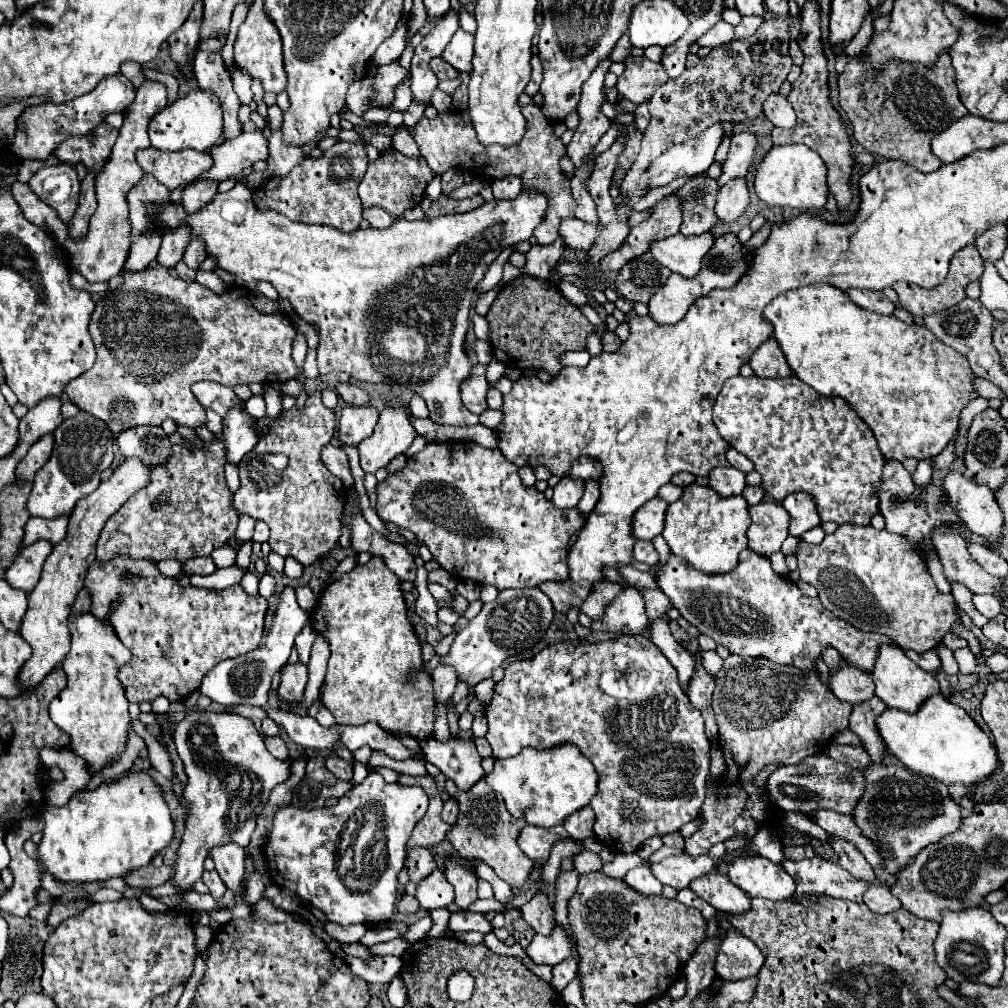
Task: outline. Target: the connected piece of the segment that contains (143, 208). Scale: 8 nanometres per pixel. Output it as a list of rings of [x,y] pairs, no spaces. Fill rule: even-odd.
[[[145,174],[141,178],[141,184],[137,184],[127,194],[127,200],[129,200],[131,234],[139,236],[153,222],[153,216],[149,214],[149,206],[163,206],[163,204],[167,204],[171,200],[171,192],[161,182],[157,182],[153,176]]]

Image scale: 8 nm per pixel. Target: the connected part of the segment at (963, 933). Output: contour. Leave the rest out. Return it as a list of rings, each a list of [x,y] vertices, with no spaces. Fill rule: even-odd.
[[[965,908],[965,910],[945,910],[941,912],[941,928],[935,938],[937,964],[947,972],[947,976],[961,984],[963,980],[981,982],[987,986],[997,986],[1003,974],[1003,942],[1005,928],[991,918],[989,910]]]

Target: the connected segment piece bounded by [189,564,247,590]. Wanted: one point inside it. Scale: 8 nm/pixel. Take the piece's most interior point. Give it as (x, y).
(225, 577)

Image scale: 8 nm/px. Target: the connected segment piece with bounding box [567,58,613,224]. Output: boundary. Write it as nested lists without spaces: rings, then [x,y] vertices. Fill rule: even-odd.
[[[609,58],[601,60],[601,64],[597,64],[597,68],[591,72],[589,80],[583,84],[581,102],[579,102],[579,108],[577,108],[579,118],[581,118],[581,120],[579,120],[579,128],[575,130],[573,140],[571,140],[571,144],[567,146],[567,156],[571,158],[571,162],[573,162],[573,166],[575,166],[575,176],[571,178],[571,190],[573,190],[573,196],[575,196],[575,200],[577,200],[575,216],[577,216],[579,220],[595,222],[595,224],[599,222],[599,220],[597,220],[597,206],[595,206],[595,202],[593,202],[589,190],[587,190],[587,180],[589,180],[589,174],[591,174],[591,170],[593,170],[593,166],[595,166],[595,158],[591,156],[591,154],[593,154],[593,148],[595,148],[595,144],[601,140],[601,136],[611,128],[609,118],[601,112],[601,104],[607,100],[607,98],[605,98],[605,74],[609,72],[611,64],[613,64],[613,62],[611,62]]]

